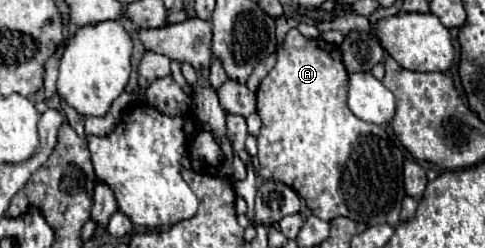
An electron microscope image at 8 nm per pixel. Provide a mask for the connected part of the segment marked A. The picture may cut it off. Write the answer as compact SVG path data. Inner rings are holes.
M289 30L283 44L277 46L277 62L263 78L257 90L257 112L263 122L259 142L259 174L291 186L315 216L331 222L337 216L375 224L399 224L403 190L403 152L395 146L385 128L357 118L347 108L347 70L341 64L341 52L323 38L305 38L299 30Z

